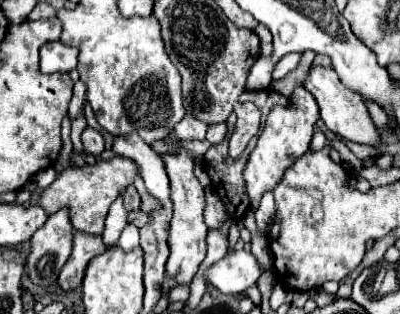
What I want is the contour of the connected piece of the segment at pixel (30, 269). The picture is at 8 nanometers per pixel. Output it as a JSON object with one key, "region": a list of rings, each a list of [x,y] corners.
{"region":[[[65,208],[59,210],[59,212],[55,212],[55,214],[33,234],[33,238],[31,238],[31,252],[29,252],[29,256],[27,256],[27,274],[29,274],[29,278],[31,278],[33,284],[37,284],[37,286],[51,286],[51,284],[55,284],[55,280],[57,280],[57,276],[59,276],[65,260],[67,260],[69,254],[71,254],[73,234],[75,234],[75,230],[73,230],[73,226],[71,226],[71,222],[69,222],[69,214],[67,214]]]}

